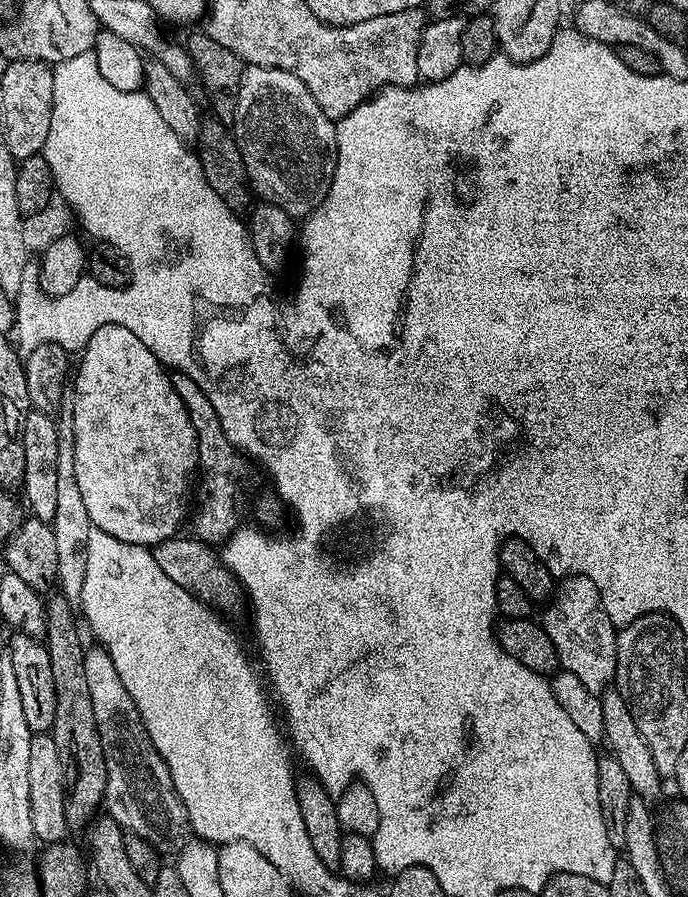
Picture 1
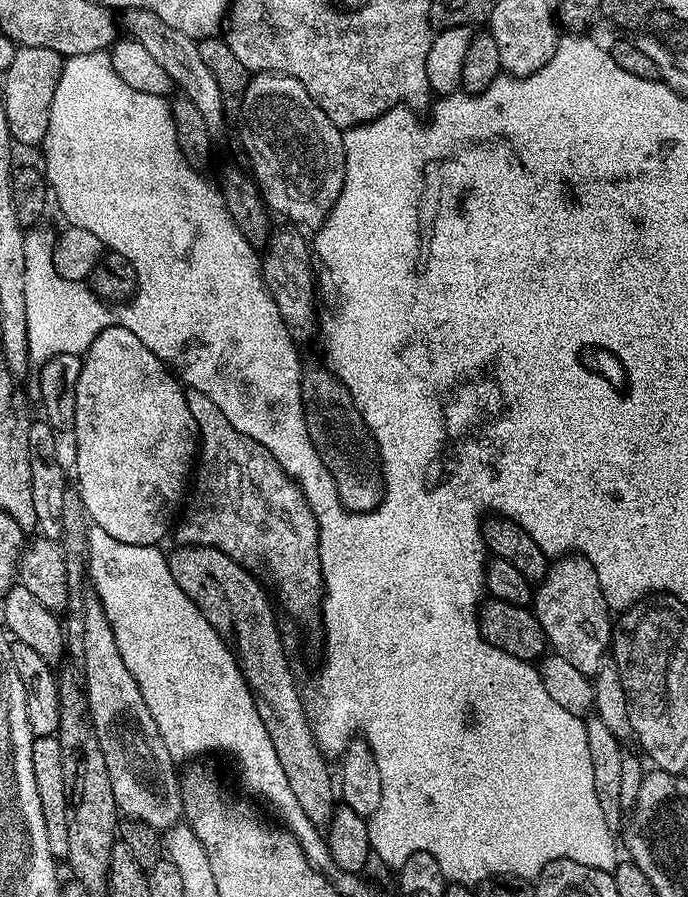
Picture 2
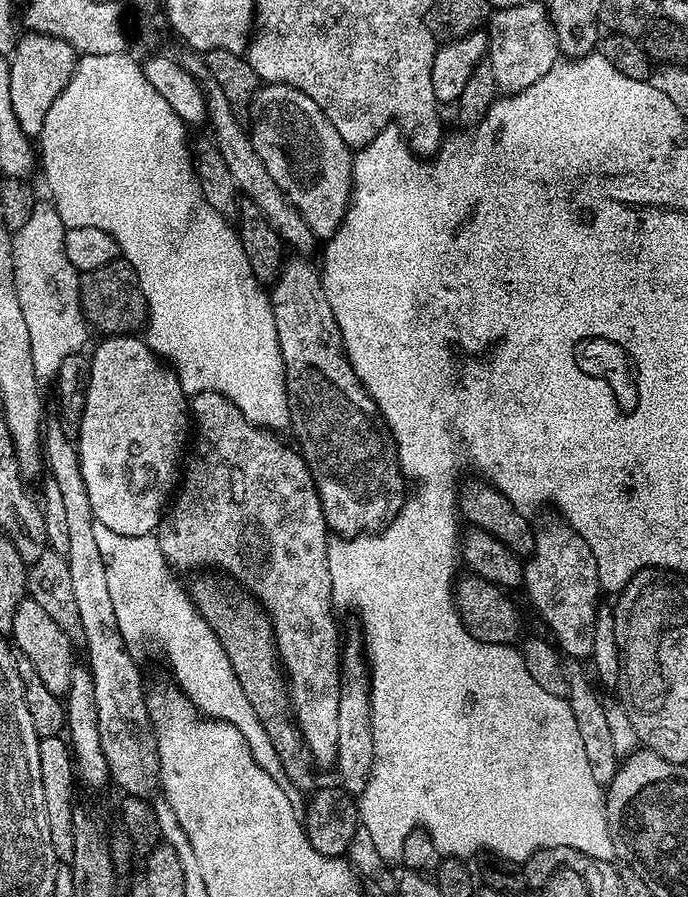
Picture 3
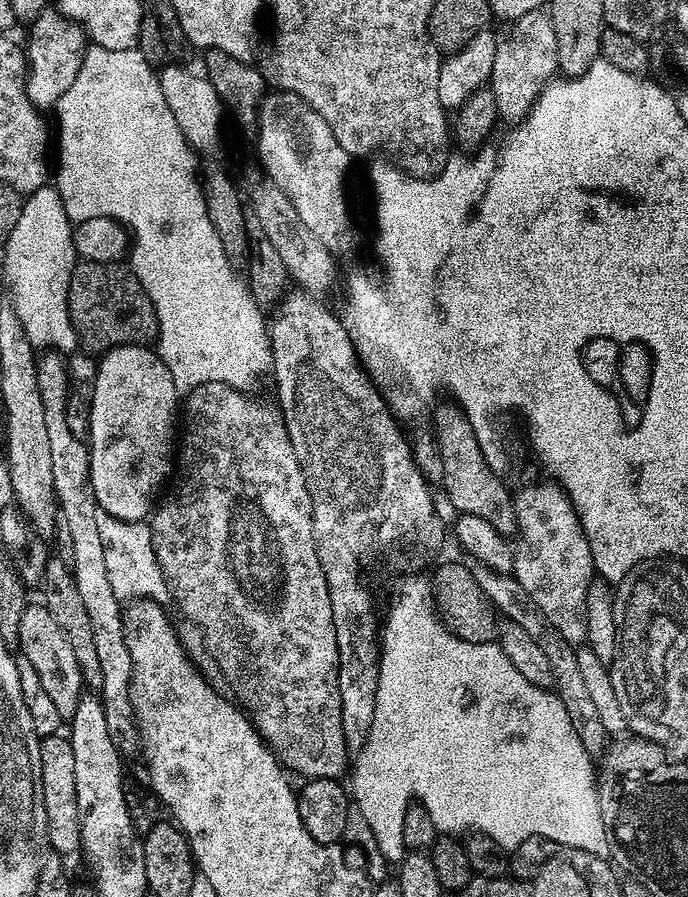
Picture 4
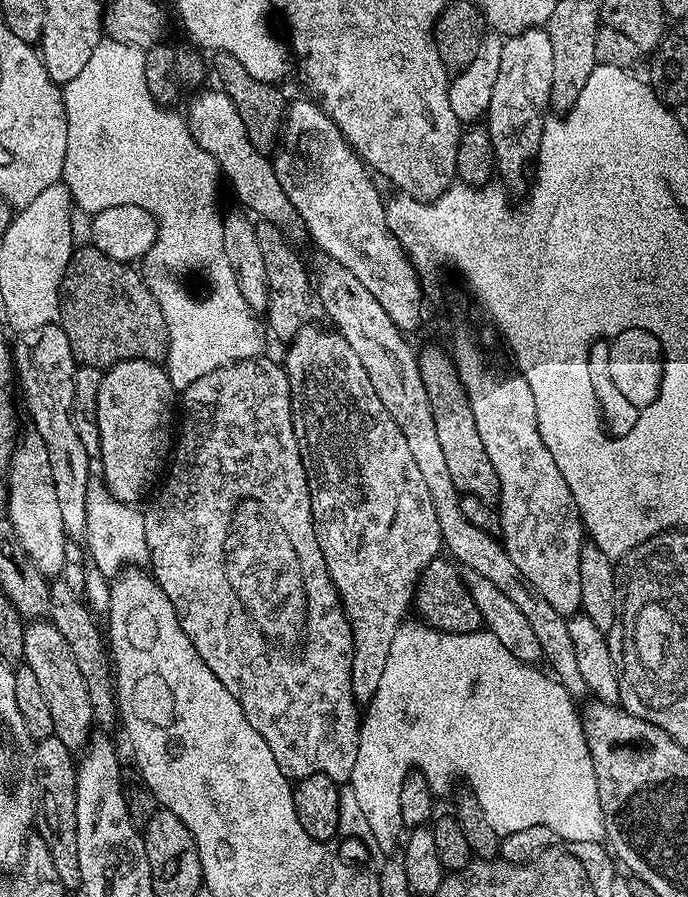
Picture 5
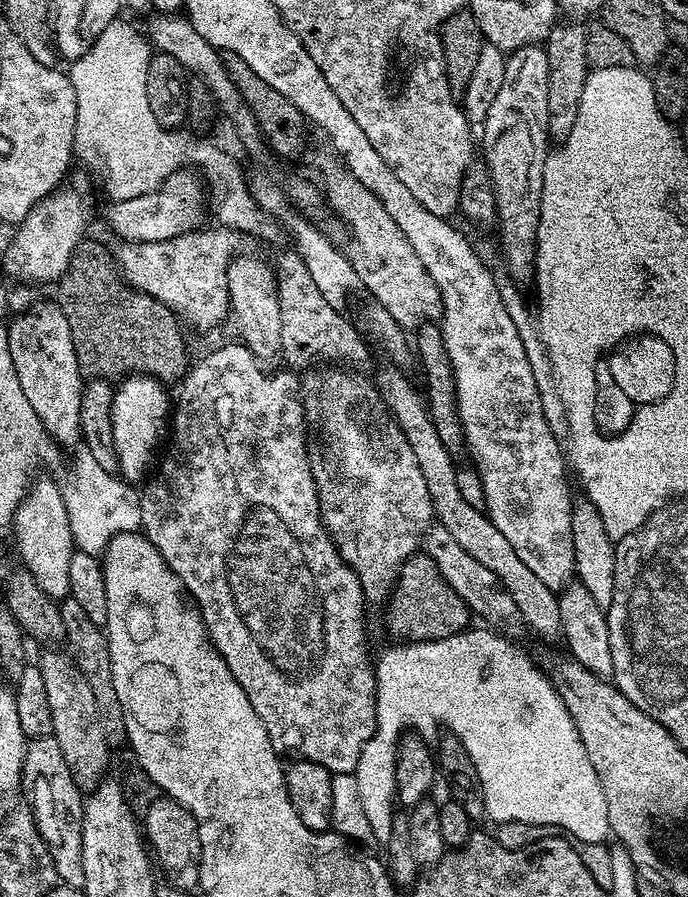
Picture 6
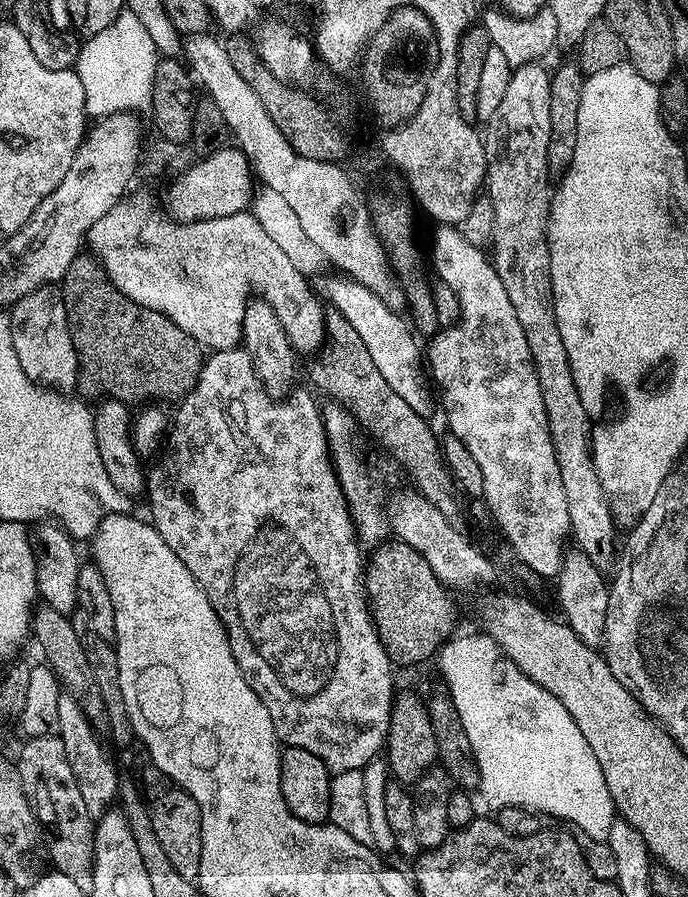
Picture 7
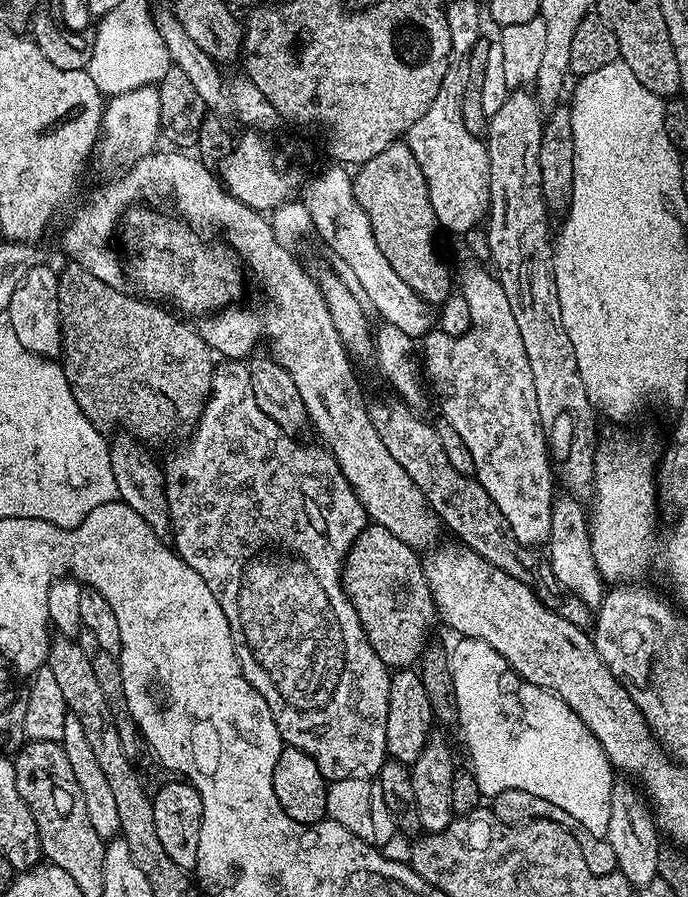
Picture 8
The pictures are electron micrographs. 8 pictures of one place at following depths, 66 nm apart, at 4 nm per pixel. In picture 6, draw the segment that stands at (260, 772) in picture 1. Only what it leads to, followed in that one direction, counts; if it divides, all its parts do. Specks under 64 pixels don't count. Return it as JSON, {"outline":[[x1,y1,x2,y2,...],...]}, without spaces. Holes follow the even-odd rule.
{"outline":[[86,450,72,460,72,477,63,481,62,491,66,502,66,514,70,518,72,543,79,551,100,556,113,536,134,532,140,528,140,502,128,493,129,485,113,473,102,470,94,454]]}

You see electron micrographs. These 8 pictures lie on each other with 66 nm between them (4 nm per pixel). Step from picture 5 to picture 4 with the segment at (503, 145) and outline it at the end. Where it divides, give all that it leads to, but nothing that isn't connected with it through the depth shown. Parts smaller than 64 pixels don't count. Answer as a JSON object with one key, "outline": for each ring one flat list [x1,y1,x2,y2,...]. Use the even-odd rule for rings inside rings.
{"outline":[[541,10,511,21,496,41,490,87,499,119,519,122,536,105,540,91,557,75,558,38,554,38,551,15]]}

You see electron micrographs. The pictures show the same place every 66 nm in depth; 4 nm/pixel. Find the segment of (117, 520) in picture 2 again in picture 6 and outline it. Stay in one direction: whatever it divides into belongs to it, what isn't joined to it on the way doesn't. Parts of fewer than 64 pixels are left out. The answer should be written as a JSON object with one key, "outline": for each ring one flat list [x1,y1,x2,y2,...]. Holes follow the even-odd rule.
{"outline":[[139,374,121,379,115,385,112,393,112,441,116,451,118,472,125,481,143,481,153,471,158,460,156,451,159,450,160,443,162,448,169,435,170,396,168,400,168,392,164,388,167,387,153,376]]}

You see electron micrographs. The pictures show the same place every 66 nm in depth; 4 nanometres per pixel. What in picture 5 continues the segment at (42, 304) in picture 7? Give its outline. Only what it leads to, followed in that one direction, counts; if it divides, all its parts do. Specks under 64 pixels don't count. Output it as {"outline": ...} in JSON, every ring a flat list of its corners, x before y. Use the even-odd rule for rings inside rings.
{"outline":[[59,323,38,328,21,335,19,339,20,345,14,348,18,386,24,390,24,402,32,418,31,427,40,435,42,442,46,442,46,450,50,454,50,471,54,474,54,490,58,493,64,532,73,541,80,542,86,530,86,498,88,484,94,479,94,464,86,454,82,438,78,438,72,421,74,374,78,365]]}

